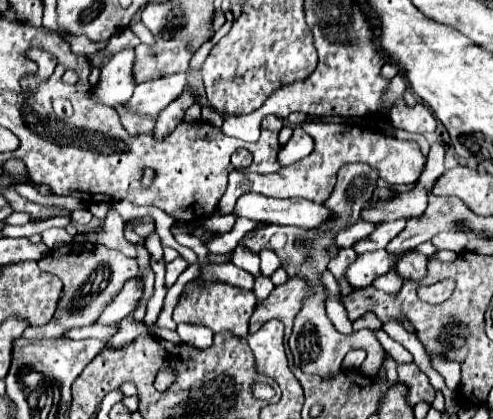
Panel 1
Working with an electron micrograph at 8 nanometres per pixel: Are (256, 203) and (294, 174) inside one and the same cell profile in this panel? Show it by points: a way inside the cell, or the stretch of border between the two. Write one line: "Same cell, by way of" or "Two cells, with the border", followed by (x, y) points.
Two cells, with the border (232, 213), (238, 198), (248, 192), (257, 192), (264, 196), (279, 199), (299, 197), (299, 199), (306, 199), (310, 200), (310, 202), (321, 204)

